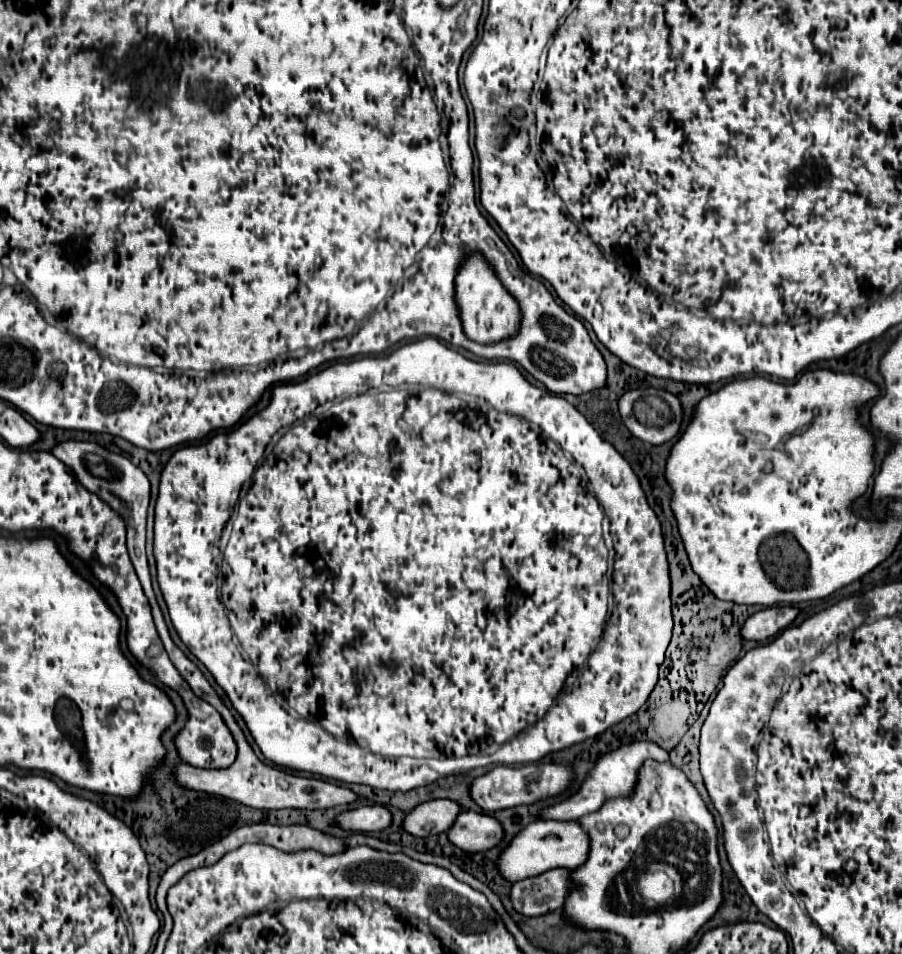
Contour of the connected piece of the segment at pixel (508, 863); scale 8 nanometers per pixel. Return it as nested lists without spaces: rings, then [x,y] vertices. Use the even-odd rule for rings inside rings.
[[[535,820],[527,824],[521,832],[513,836],[513,840],[501,850],[497,858],[499,874],[511,884],[531,878],[535,874],[543,874],[553,868],[577,868],[585,862],[589,852],[589,836],[577,822],[557,822],[557,820]]]

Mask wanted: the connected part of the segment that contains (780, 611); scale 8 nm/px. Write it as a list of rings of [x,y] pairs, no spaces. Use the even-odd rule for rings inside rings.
[[[771,606],[755,612],[749,616],[741,628],[741,638],[743,640],[753,640],[753,642],[763,642],[777,632],[785,630],[797,616],[797,608],[793,606]]]

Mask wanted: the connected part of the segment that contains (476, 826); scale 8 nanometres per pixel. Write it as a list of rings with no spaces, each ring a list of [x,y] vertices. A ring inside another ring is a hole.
[[[461,812],[447,830],[447,838],[465,852],[485,852],[501,842],[503,830],[501,824],[487,814]]]

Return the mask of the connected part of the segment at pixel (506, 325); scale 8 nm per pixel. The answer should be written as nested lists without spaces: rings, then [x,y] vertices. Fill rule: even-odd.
[[[469,254],[469,258],[459,268],[455,288],[457,288],[457,302],[461,308],[461,322],[463,322],[465,334],[471,340],[485,342],[485,344],[499,342],[517,330],[517,324],[519,324],[517,302],[501,286],[493,268],[481,254]]]

